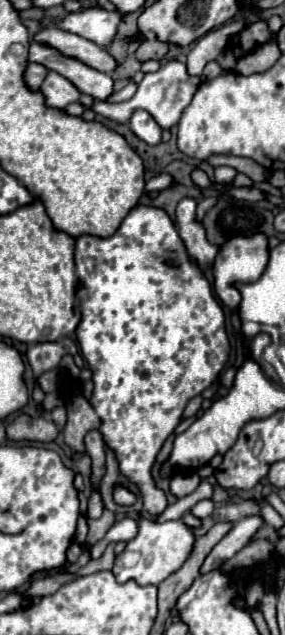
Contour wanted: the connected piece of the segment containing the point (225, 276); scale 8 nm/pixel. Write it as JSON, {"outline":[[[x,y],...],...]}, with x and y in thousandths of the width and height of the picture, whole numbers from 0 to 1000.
{"outline":[[[902,367],[888,373],[818,373],[804,376],[761,408],[754,408],[754,420],[747,420],[747,430],[754,430],[754,458],[768,465],[768,471],[804,483],[804,487],[825,487],[846,474],[846,461],[839,455],[825,452],[825,446],[888,446],[916,436],[916,430],[930,427],[930,417],[937,417],[937,408],[944,408],[944,398],[937,398],[937,376],[930,370]]]}

